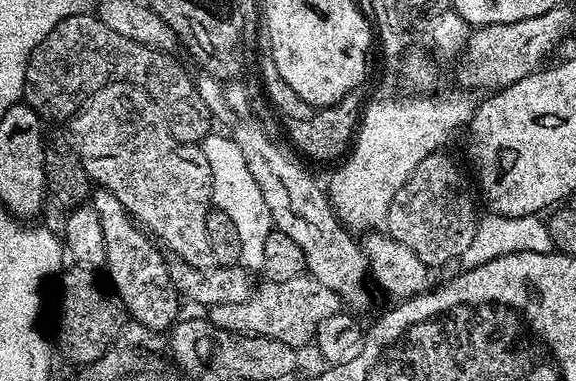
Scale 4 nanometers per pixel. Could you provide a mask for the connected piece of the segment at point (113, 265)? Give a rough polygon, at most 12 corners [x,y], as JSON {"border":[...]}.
{"border":[[92,193],[104,269],[127,314],[169,330],[180,296],[167,258],[124,203]]}

